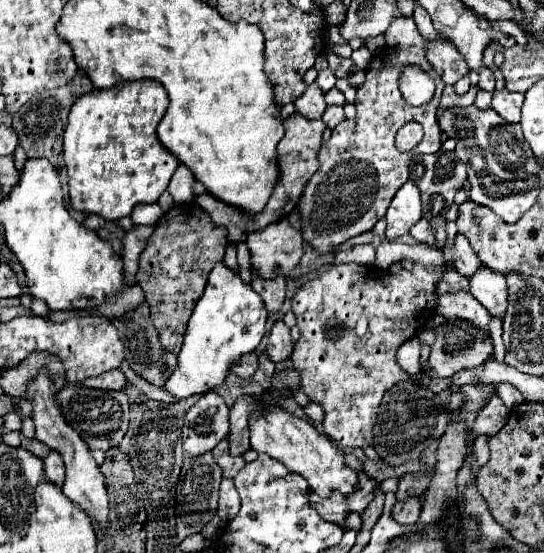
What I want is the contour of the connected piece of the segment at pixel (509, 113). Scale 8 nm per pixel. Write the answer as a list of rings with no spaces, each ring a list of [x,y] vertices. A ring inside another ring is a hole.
[[[499,90],[493,92],[493,104],[491,108],[497,110],[507,122],[519,122],[521,120],[521,104],[523,104],[523,94],[521,92],[509,92],[509,90]]]

